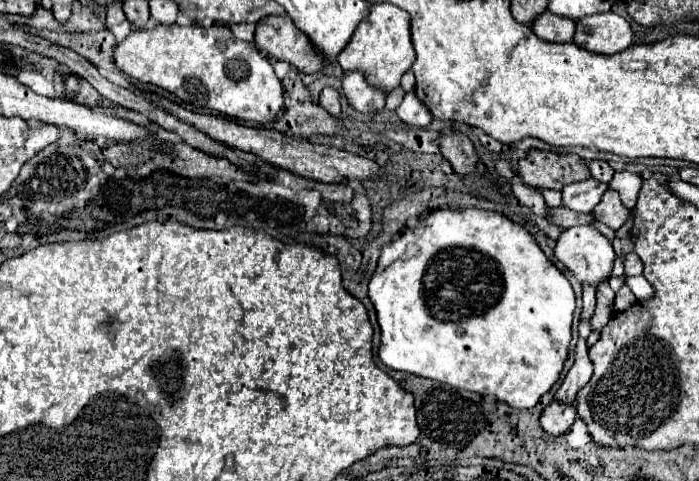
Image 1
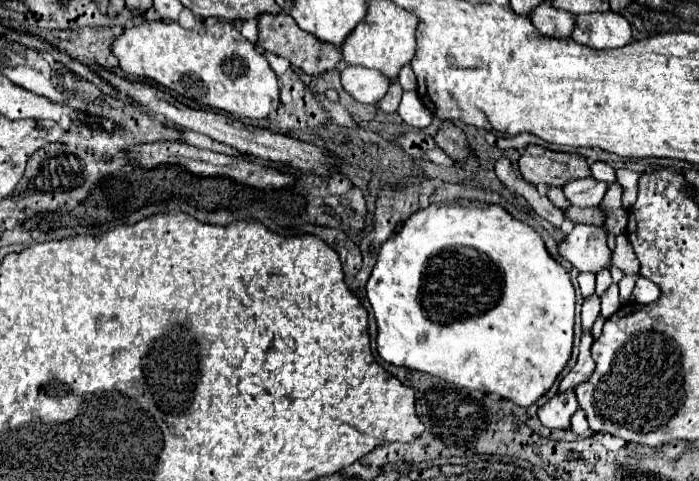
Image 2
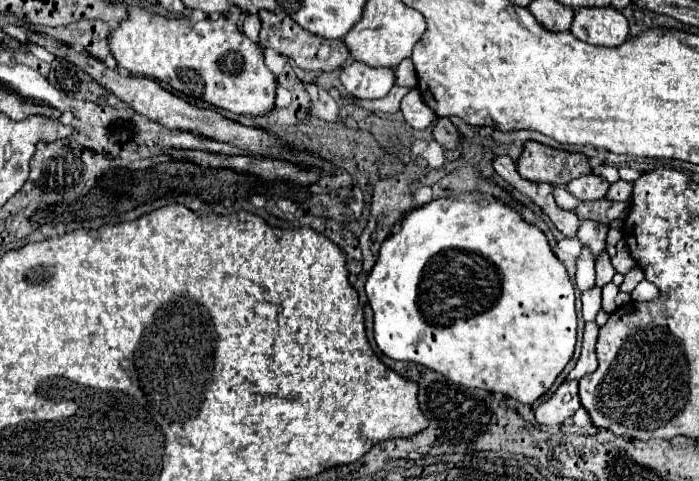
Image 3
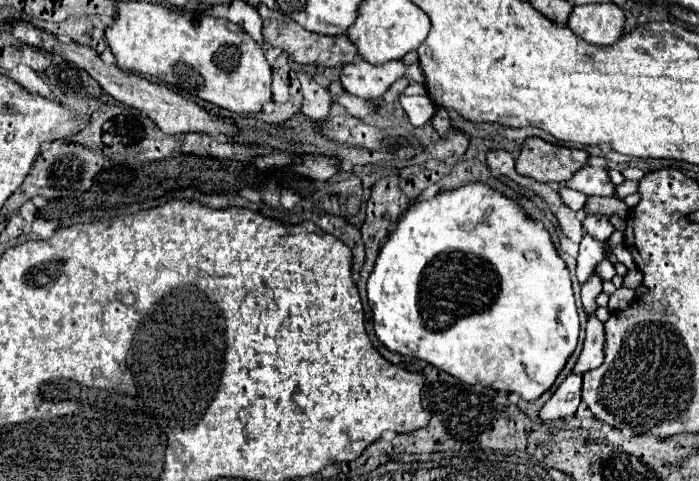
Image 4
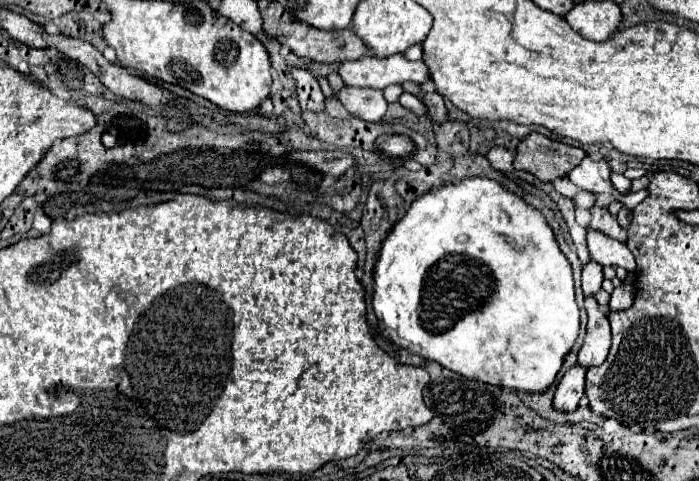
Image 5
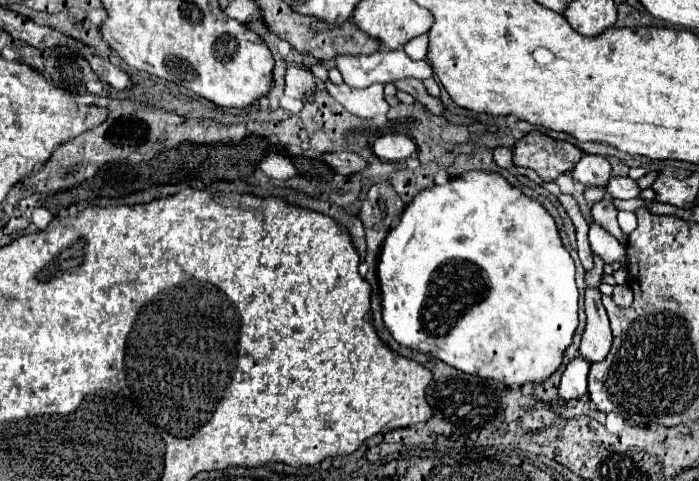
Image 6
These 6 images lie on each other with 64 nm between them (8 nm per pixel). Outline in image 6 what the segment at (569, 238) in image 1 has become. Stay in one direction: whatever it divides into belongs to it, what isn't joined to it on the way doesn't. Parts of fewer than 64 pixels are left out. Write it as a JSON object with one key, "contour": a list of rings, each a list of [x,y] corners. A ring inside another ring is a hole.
{"contour":[[[600,200],[600,202],[596,202],[592,206],[592,218],[594,218],[594,222],[598,222],[604,230],[608,230],[618,240],[626,240],[626,236],[618,228],[616,214],[618,214],[618,210],[614,206],[614,200]]]}

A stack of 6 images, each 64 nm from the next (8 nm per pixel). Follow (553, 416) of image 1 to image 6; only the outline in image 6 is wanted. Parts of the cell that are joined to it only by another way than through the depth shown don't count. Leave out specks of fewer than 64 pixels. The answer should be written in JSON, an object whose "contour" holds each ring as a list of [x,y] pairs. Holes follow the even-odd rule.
{"contour":[[[576,356],[568,362],[564,374],[562,374],[562,382],[560,382],[560,398],[570,402],[574,398],[578,398],[580,394],[586,392],[588,388],[588,370],[590,370],[590,364],[588,360]]]}

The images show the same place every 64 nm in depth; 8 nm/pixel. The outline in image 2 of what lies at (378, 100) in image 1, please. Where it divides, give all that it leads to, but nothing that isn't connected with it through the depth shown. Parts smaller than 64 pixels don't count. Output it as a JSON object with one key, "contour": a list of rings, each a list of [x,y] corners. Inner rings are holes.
{"contour":[[[346,66],[342,70],[342,86],[362,104],[376,104],[390,86],[388,76],[362,66]]]}

